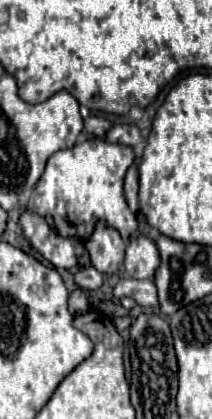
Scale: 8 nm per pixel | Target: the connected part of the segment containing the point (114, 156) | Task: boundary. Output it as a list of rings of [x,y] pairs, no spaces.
[[[87,139],[83,143],[75,143],[71,149],[57,151],[47,161],[45,173],[29,199],[29,209],[45,215],[65,237],[79,237],[81,241],[87,241],[95,225],[105,223],[115,227],[122,239],[127,241],[131,233],[137,231],[139,219],[139,215],[131,213],[123,193],[123,179],[133,159],[133,147],[109,143],[105,139]]]

